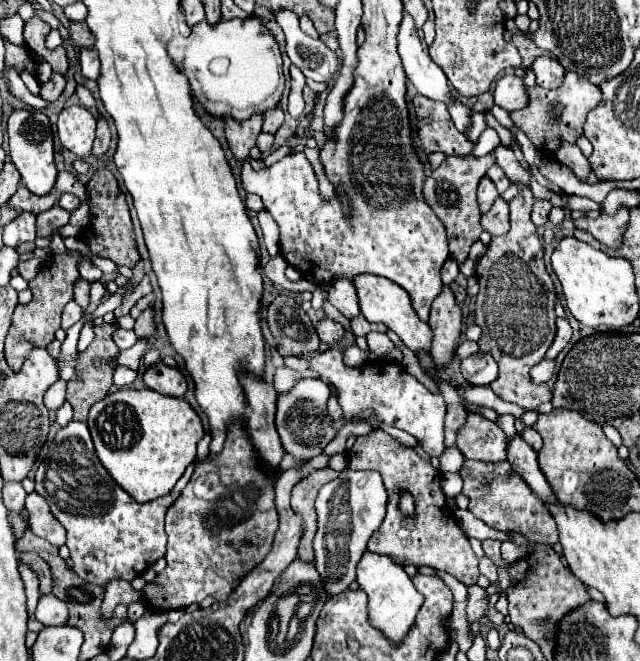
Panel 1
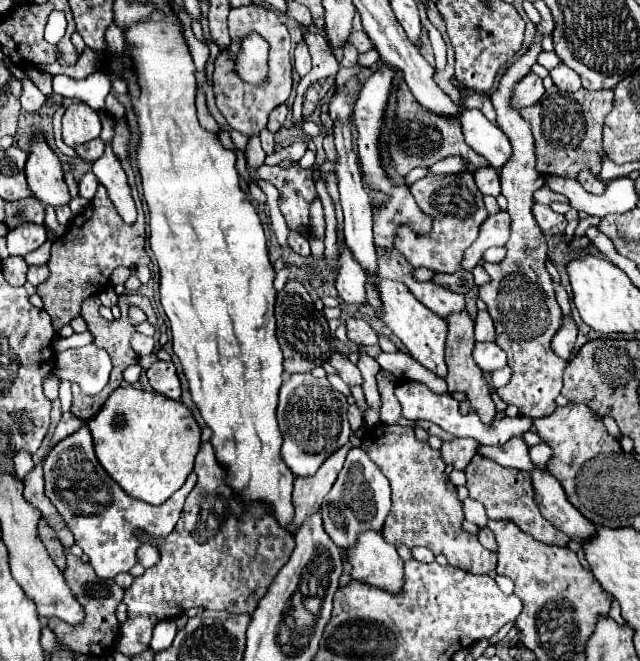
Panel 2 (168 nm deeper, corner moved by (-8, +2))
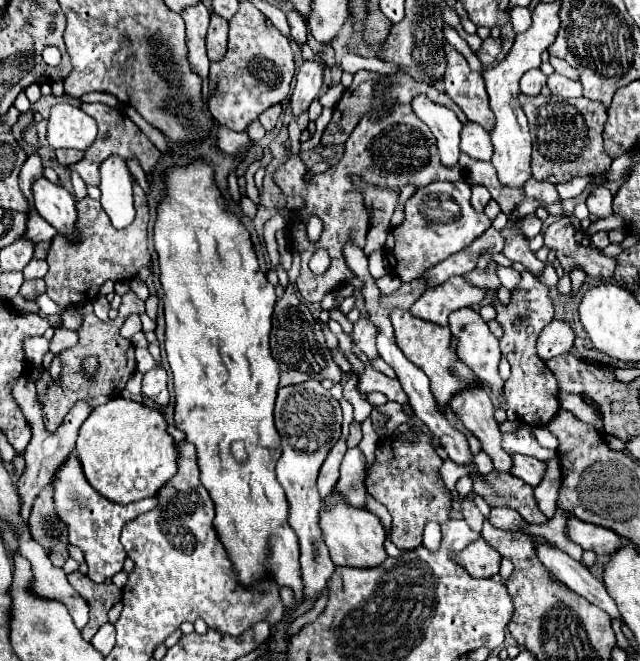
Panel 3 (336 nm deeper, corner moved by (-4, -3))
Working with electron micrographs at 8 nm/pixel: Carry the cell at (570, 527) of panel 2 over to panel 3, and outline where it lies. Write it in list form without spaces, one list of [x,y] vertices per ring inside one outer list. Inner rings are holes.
[[[567,517],[567,537],[569,541],[581,545],[583,549],[589,549],[597,555],[611,555],[619,545],[621,539],[619,535],[615,535],[611,529],[605,527],[597,527],[593,523],[583,523],[577,517]]]

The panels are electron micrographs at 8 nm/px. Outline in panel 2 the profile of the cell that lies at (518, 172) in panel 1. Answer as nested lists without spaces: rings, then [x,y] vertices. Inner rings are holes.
[[[463,110],[459,122],[465,134],[465,142],[477,154],[487,158],[493,168],[501,168],[505,158],[509,158],[509,140],[497,128],[497,124],[489,122],[481,110]]]

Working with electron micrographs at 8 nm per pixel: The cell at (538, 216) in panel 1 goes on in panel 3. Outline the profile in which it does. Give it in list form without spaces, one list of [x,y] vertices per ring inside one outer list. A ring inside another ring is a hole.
[[[535,213],[527,215],[527,217],[523,219],[523,223],[521,223],[521,231],[525,233],[527,239],[533,239],[535,235],[539,235],[539,233],[541,233],[541,227],[543,227],[543,221],[541,221]]]

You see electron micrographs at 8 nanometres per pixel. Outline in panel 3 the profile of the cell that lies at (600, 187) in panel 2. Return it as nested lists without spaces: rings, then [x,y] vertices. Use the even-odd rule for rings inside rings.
[[[593,185],[585,203],[587,203],[591,215],[609,217],[609,215],[613,215],[611,201],[613,201],[613,195],[611,195],[611,191],[605,185]]]

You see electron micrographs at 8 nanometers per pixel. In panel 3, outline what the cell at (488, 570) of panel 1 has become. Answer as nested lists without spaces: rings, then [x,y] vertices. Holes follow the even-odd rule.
[[[463,499],[463,517],[465,517],[467,525],[469,525],[473,531],[481,531],[485,517],[479,513],[479,509],[477,509],[477,507],[473,505],[473,501],[469,501],[469,499]]]

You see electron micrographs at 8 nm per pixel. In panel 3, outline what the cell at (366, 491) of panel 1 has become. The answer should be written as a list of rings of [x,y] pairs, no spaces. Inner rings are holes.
[[[355,447],[349,449],[343,457],[341,463],[341,477],[337,481],[337,485],[333,487],[333,493],[343,497],[347,501],[347,505],[353,507],[367,507],[367,485],[365,485],[365,455]]]

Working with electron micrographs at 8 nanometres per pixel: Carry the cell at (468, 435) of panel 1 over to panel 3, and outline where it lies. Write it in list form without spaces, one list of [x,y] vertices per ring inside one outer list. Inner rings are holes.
[[[511,455],[513,459],[513,467],[511,467],[511,475],[523,479],[527,485],[535,487],[541,479],[543,479],[543,473],[545,473],[545,463],[535,459],[535,457],[525,457],[525,455]]]

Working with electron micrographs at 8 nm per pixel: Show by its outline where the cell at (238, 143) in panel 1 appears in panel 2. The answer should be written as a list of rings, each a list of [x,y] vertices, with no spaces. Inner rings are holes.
[[[249,4],[243,8],[233,8],[229,14],[229,34],[231,34],[231,46],[221,50],[217,60],[215,60],[215,70],[213,70],[213,92],[217,100],[217,108],[223,112],[225,120],[229,122],[231,128],[243,132],[245,136],[255,136],[261,132],[261,128],[267,126],[267,116],[273,108],[277,108],[281,102],[285,102],[291,94],[291,58],[289,58],[289,48],[291,48],[291,38],[287,32],[287,26],[281,22],[281,18],[275,14],[273,8],[261,6],[261,4]],[[251,32],[257,32],[263,36],[269,44],[269,72],[267,72],[267,82],[253,86],[249,82],[243,82],[237,72],[235,72],[235,58],[237,52],[241,50],[241,40],[249,36]]]

